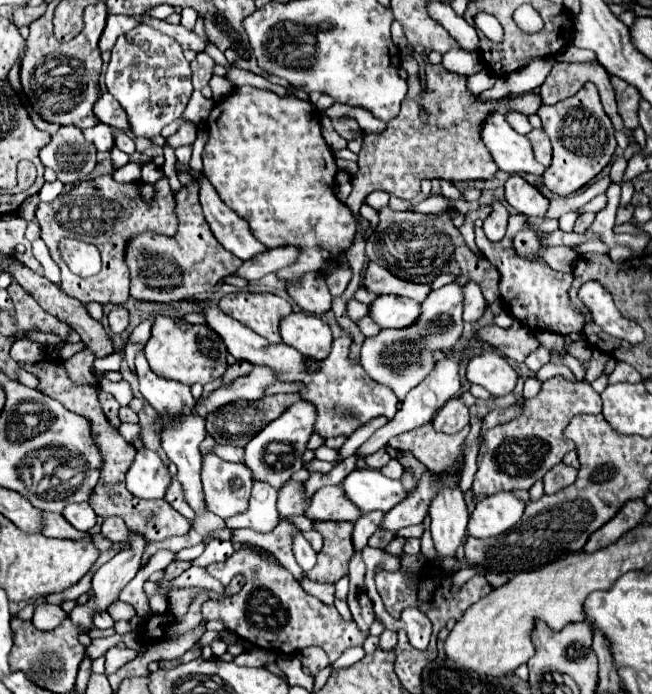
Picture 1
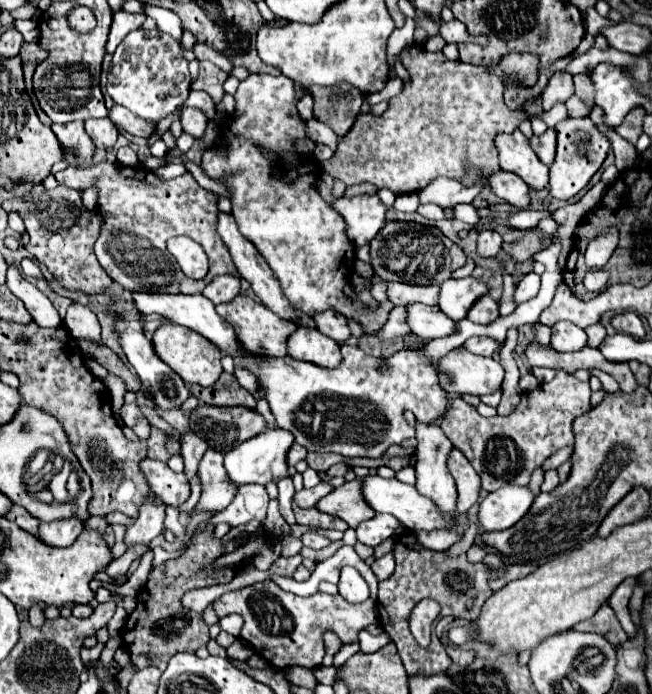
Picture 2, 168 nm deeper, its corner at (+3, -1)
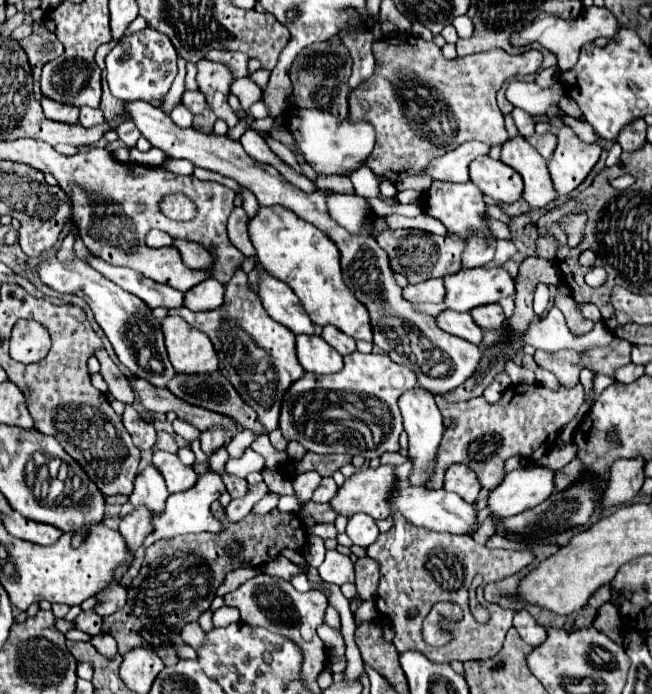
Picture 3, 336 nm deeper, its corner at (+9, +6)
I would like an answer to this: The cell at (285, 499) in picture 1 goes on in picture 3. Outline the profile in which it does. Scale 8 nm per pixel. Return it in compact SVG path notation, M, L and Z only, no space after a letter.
M324 478L324 482L316 488L312 500L314 502L330 502L332 496L336 496L336 492L338 492L338 486L336 486L334 478Z

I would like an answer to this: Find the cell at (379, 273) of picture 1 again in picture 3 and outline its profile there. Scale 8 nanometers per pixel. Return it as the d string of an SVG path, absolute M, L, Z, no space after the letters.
M426 280L420 284L410 284L402 290L402 296L410 302L442 302L444 300L444 280Z

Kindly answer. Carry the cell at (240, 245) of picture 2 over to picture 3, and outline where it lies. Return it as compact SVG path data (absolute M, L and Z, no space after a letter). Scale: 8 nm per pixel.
M256 264L256 270L260 272L260 286L258 286L258 296L266 308L266 312L280 324L284 324L288 330L294 334L316 334L312 320L308 318L306 310L300 306L300 300L296 294L288 288L288 284L270 278L260 264Z

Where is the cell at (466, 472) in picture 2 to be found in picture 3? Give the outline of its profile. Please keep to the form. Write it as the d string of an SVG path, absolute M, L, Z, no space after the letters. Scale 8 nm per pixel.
M454 464L448 468L446 478L444 478L444 490L458 494L466 502L476 502L480 488L482 486L480 486L474 470L470 470L468 466Z

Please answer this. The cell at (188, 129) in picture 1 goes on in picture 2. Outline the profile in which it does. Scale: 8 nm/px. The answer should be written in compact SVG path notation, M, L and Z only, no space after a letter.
M186 107L182 109L180 113L180 123L182 123L182 131L184 133L190 133L194 139L200 139L204 129L206 129L206 115L200 111L200 109L192 109L192 107Z

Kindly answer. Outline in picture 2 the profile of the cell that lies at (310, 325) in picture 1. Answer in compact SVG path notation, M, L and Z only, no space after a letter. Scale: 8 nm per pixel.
M300 325L290 337L288 337L288 353L294 359L310 361L320 367L336 367L340 363L340 345L320 333L318 329L310 329Z

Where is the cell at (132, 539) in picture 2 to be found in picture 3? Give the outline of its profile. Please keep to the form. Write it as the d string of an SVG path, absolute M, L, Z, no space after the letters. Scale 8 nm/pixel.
M146 466L134 482L134 492L130 494L132 506L148 506L156 514L164 508L166 498L168 490L162 474L156 470L156 466Z

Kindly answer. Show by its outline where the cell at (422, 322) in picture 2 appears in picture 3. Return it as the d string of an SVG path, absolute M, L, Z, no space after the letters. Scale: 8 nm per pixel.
M446 310L436 320L438 320L438 326L444 332L454 334L458 338L464 338L464 340L480 346L480 338L484 334L482 334L480 326L476 326L476 322L472 320L470 312L452 312L452 310Z

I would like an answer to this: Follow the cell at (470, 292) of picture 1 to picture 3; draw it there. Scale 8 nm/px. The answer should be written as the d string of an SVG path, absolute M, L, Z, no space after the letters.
M486 304L486 306L478 306L472 312L474 322L482 328L482 330L494 330L500 328L504 324L504 312L500 308L500 304Z

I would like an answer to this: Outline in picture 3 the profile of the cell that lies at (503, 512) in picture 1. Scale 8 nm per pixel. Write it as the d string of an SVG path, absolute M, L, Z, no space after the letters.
M518 468L506 474L502 484L490 492L488 506L494 518L510 518L538 506L554 492L554 470Z

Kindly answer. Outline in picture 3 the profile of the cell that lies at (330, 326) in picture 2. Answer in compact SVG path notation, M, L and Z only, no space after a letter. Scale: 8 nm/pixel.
M334 326L322 328L322 338L324 338L334 350L338 350L342 356L348 356L348 354L356 352L356 340L350 338L350 336L346 336L346 334L342 334L342 332L336 330Z

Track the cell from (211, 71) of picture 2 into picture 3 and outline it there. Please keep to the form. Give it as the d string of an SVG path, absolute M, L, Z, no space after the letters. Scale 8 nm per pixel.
M204 58L198 62L196 82L198 82L198 88L206 94L206 100L208 100L208 106L212 108L212 112L220 120L224 120L230 128L234 128L238 124L238 116L228 106L230 86L234 82L232 72L228 72L226 66Z

